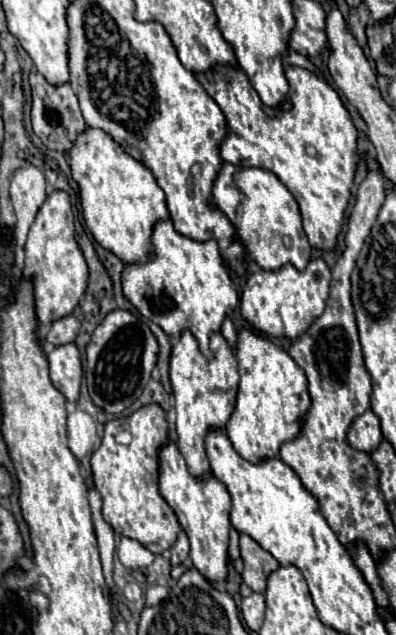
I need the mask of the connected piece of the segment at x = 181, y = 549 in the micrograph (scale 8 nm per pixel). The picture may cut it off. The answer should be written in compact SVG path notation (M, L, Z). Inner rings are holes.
M180 532L178 534L178 542L170 548L170 564L172 566L178 566L178 564L188 562L188 550L190 550L188 538L186 538L184 532Z

